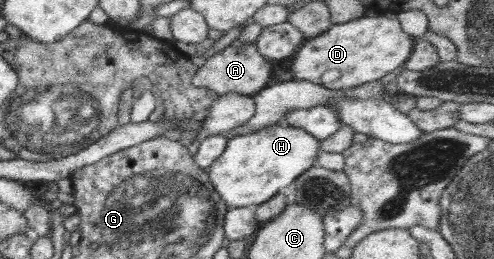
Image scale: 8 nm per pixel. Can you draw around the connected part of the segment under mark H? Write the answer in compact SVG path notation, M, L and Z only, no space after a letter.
M277 122L259 131L228 139L223 153L207 169L207 175L227 206L255 207L277 195L280 189L292 187L302 173L314 166L319 157L319 147L320 140L308 131Z

